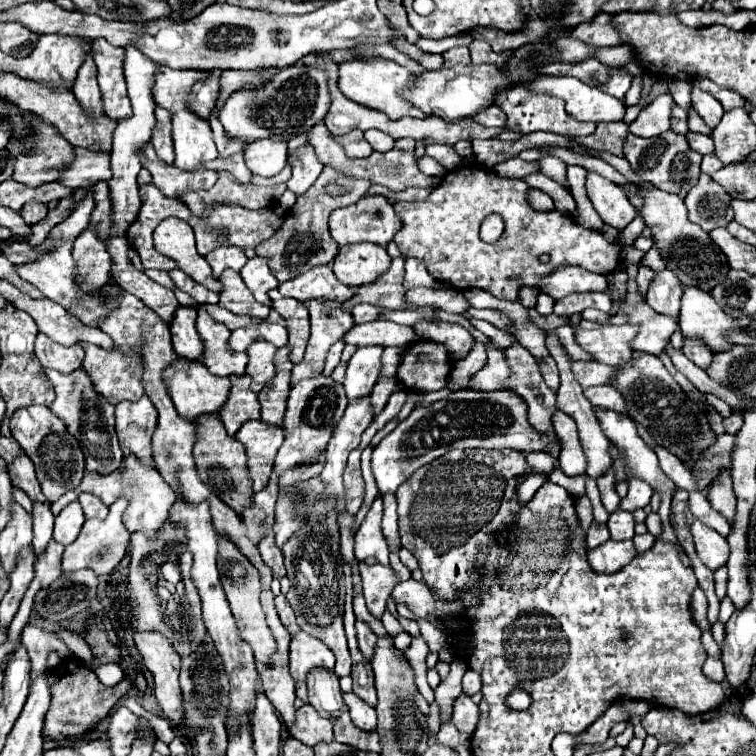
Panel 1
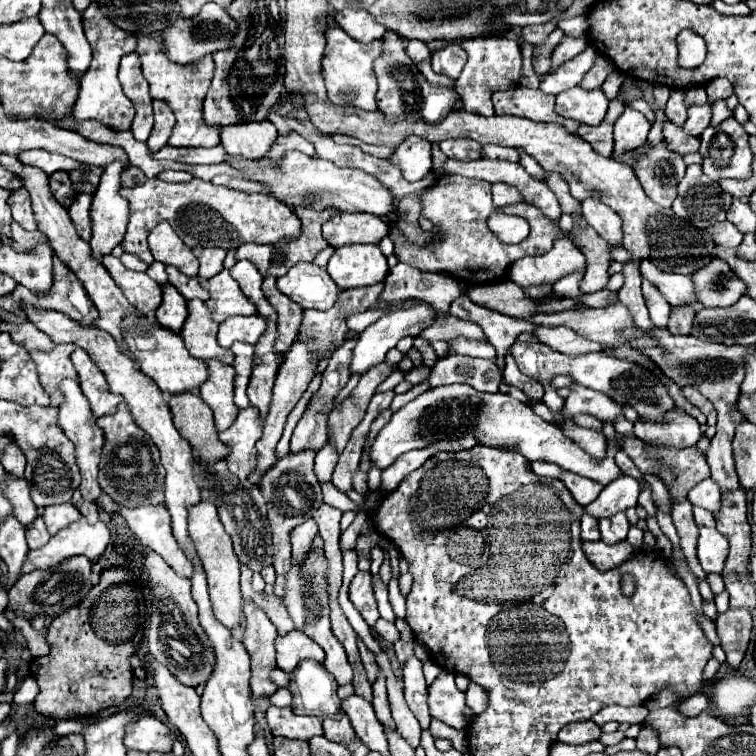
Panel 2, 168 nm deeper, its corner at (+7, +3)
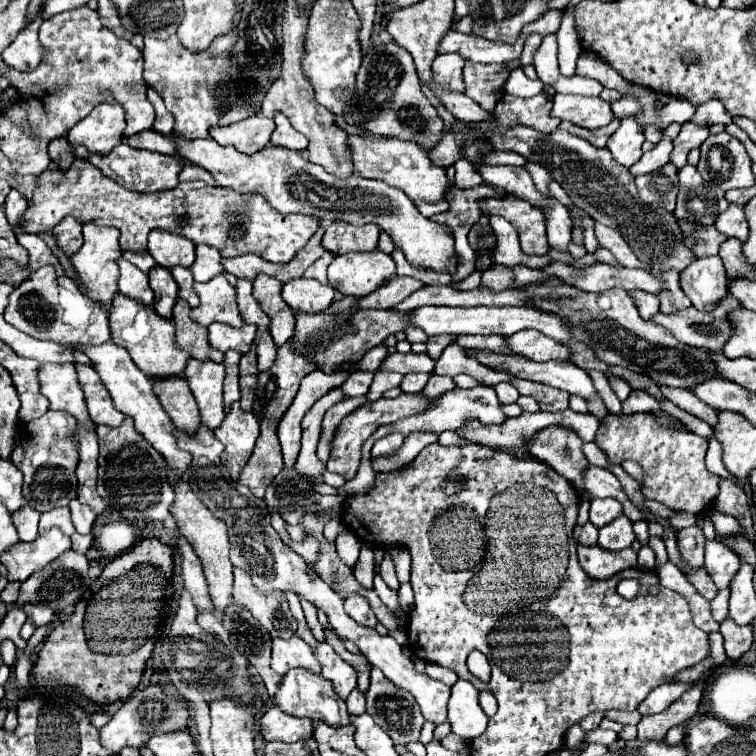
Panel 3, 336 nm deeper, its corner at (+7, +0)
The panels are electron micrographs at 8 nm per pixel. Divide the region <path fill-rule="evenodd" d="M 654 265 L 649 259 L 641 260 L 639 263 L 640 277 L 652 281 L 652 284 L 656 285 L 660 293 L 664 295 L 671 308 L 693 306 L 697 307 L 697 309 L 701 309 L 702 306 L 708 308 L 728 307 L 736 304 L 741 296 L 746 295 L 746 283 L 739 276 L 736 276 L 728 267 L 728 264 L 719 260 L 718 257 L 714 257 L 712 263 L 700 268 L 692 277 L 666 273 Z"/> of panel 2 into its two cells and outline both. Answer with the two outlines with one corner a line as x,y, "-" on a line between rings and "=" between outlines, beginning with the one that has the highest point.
718,257
695,272
691,280
695,285
698,301
708,308
732,306
747,291
746,283
=
643,259
639,263
639,273
641,278
652,281
664,295
665,300
671,308
697,307
702,305
698,301
697,292
691,277
676,273
666,273
654,266
649,259

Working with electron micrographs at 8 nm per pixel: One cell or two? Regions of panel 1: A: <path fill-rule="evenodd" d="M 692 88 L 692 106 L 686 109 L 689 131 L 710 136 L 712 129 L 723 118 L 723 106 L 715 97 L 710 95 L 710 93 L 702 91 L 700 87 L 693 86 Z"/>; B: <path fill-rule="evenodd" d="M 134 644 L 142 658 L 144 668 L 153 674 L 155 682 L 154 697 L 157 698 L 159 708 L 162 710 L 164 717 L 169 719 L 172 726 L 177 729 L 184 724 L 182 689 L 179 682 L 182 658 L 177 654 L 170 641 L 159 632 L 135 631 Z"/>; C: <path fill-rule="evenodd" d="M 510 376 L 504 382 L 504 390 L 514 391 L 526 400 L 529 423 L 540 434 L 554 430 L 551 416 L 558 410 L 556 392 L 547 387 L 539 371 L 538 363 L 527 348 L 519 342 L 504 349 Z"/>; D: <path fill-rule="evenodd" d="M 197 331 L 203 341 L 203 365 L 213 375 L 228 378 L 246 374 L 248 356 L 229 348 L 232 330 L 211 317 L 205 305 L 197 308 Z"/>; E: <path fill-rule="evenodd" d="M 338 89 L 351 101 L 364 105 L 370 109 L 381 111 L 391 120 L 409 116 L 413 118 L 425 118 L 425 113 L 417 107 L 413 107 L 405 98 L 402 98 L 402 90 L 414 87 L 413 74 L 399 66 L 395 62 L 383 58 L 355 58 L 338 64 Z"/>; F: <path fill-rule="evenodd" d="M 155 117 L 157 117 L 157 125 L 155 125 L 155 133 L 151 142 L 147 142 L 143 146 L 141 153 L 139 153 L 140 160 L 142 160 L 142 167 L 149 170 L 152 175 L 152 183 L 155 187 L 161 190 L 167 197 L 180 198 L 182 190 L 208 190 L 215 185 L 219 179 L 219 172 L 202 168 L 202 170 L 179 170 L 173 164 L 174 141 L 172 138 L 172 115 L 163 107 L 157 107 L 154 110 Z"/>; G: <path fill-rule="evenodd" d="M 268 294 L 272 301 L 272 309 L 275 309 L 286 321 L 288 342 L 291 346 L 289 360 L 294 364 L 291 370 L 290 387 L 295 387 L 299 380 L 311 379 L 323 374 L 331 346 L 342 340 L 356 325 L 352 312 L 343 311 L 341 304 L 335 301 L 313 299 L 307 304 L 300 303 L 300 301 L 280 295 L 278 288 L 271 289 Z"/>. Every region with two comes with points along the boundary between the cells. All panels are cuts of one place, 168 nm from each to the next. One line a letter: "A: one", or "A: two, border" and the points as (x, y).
A: two, border (692, 105), (692, 108), (711, 129)
B: one
C: one
D: one
E: one
F: two, border (150, 142), (155, 154), (159, 158), (172, 163)
G: two, border (307, 304), (309, 335), (302, 358), (294, 364)

